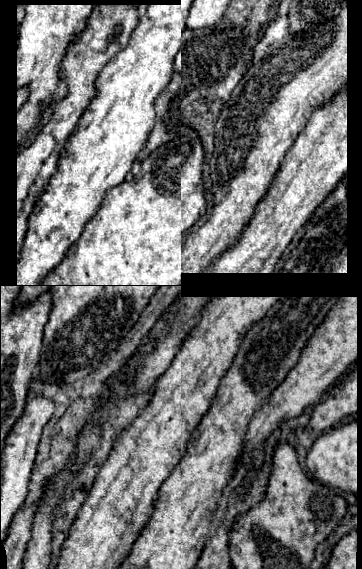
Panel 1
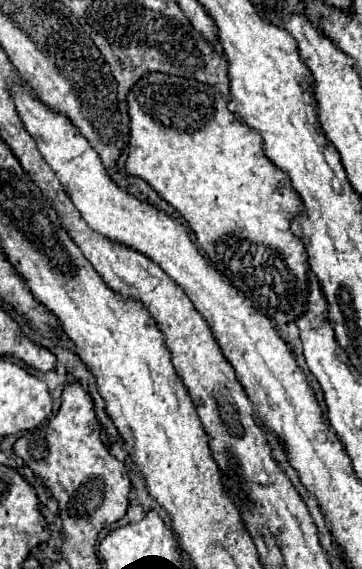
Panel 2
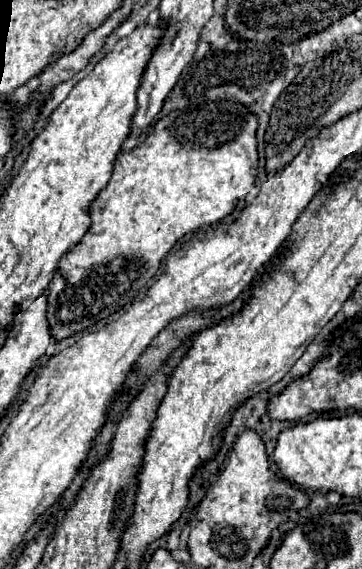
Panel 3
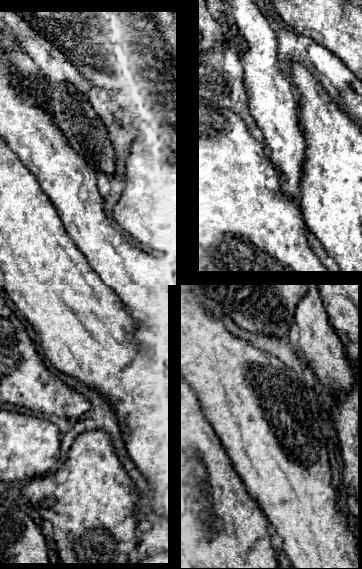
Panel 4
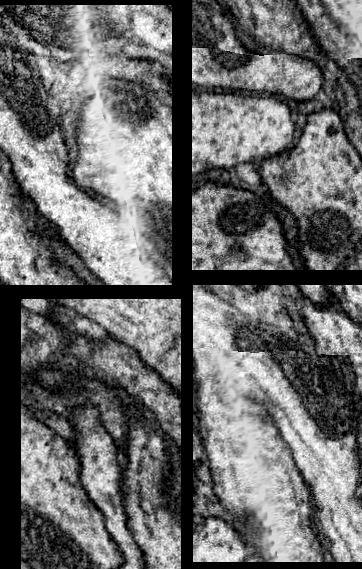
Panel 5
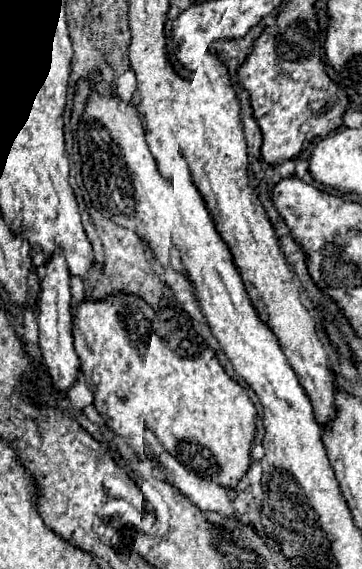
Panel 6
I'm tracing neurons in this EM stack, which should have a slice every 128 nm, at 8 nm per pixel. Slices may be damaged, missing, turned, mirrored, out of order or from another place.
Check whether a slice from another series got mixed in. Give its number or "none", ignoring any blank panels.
none

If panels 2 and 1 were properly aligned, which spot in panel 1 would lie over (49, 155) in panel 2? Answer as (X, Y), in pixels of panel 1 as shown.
(290, 186)

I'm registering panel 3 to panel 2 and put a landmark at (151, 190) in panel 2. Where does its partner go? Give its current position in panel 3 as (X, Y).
(197, 237)

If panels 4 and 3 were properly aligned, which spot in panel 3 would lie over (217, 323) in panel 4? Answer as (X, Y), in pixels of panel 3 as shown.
(131, 309)

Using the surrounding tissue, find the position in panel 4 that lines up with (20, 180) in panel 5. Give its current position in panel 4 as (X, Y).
(49, 206)

